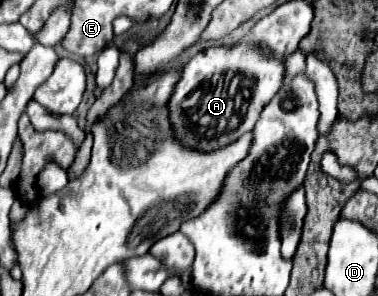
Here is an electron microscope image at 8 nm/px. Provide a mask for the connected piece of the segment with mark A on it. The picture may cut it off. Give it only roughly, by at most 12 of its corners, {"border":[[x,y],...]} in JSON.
{"border":[[209,47],[167,103],[175,139],[217,151],[249,133],[285,65]]}

